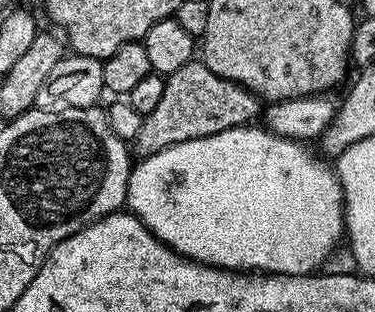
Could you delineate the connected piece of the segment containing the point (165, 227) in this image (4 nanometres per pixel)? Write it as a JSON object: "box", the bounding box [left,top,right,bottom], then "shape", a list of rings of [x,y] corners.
{"box":[125,125,345,275],"shape":[[[246,125],[244,127],[236,127],[235,129],[227,129],[223,133],[215,133],[211,137],[199,137],[195,141],[183,141],[182,143],[176,143],[175,145],[171,145],[170,147],[164,147],[159,153],[155,153],[154,155],[144,156],[140,161],[141,163],[134,162],[132,164],[130,173],[129,173],[129,184],[127,185],[127,193],[125,194],[125,202],[127,204],[128,210],[132,212],[132,214],[137,216],[137,220],[141,222],[143,226],[160,243],[166,243],[168,247],[171,248],[172,251],[177,252],[178,255],[184,255],[186,259],[193,259],[197,263],[205,263],[209,267],[224,267],[226,269],[236,269],[241,273],[272,273],[275,275],[307,275],[318,270],[317,267],[321,262],[324,261],[325,258],[328,257],[329,254],[332,253],[333,250],[337,247],[337,242],[342,242],[343,239],[343,228],[345,225],[345,205],[341,202],[341,182],[337,179],[337,172],[334,170],[332,166],[329,167],[324,158],[320,154],[314,153],[312,155],[311,152],[308,151],[306,144],[304,142],[298,141],[292,137],[286,137],[278,132],[270,131],[261,125]]]}

